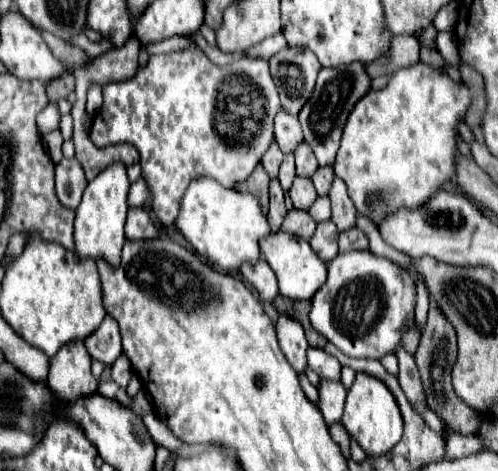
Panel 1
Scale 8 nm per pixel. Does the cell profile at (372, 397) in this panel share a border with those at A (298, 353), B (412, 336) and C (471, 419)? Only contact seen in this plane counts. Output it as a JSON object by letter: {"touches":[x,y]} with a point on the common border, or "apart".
{"A":"apart","B":"apart","C":"apart"}

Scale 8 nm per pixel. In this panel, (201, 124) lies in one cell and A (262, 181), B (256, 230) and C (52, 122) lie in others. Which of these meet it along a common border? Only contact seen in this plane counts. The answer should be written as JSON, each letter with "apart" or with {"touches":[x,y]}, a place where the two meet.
{"A":{"touches":[249,175]},"B":{"touches":[187,188]},"C":"apart"}

